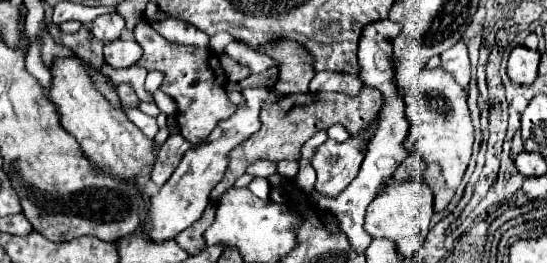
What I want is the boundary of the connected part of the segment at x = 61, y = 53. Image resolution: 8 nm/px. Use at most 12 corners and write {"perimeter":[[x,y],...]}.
{"perimeter":[[45,31],[41,55],[49,67],[53,57],[71,57],[73,51],[57,45]]}

